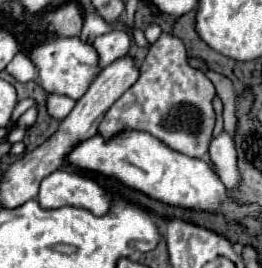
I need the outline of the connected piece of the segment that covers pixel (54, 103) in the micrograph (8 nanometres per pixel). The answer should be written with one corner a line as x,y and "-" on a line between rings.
47,94
47,114
51,116
51,118
55,118
55,120
63,120
63,118
67,118
69,116
69,112
73,110
73,106
75,106
75,100
73,98
67,98
67,96
63,96
63,94

